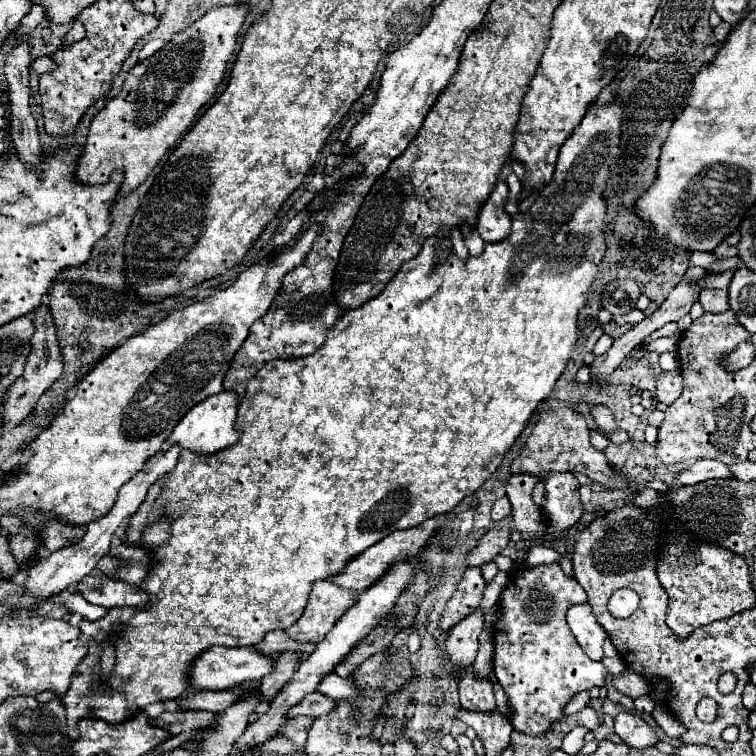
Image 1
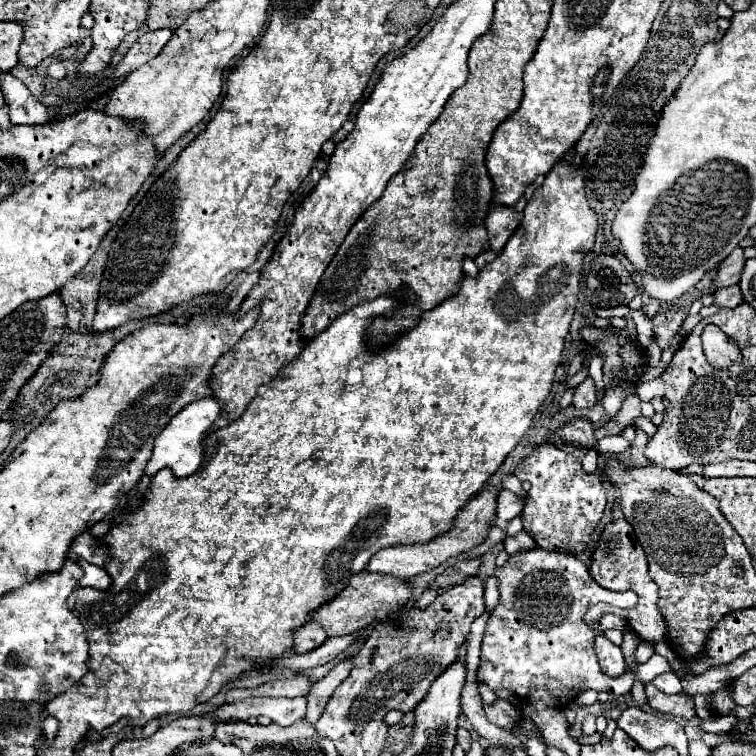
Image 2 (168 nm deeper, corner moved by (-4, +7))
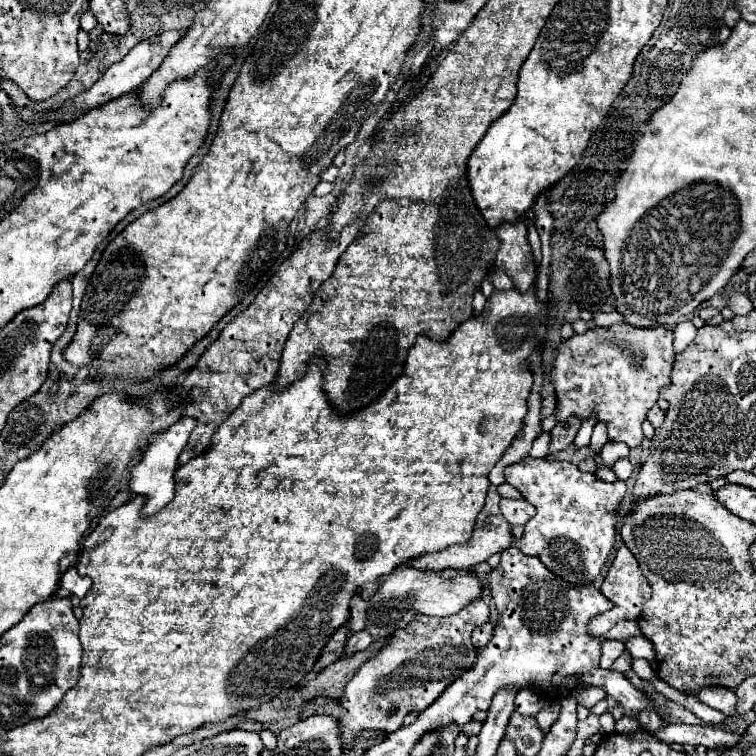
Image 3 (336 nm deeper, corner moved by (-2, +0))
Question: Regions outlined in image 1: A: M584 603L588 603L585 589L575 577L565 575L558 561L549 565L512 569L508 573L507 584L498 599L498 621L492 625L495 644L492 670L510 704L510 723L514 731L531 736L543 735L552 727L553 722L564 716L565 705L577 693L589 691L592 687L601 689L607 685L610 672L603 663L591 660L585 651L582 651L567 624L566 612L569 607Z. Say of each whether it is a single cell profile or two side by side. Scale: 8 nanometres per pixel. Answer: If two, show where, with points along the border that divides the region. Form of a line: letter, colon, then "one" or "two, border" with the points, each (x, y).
A: one

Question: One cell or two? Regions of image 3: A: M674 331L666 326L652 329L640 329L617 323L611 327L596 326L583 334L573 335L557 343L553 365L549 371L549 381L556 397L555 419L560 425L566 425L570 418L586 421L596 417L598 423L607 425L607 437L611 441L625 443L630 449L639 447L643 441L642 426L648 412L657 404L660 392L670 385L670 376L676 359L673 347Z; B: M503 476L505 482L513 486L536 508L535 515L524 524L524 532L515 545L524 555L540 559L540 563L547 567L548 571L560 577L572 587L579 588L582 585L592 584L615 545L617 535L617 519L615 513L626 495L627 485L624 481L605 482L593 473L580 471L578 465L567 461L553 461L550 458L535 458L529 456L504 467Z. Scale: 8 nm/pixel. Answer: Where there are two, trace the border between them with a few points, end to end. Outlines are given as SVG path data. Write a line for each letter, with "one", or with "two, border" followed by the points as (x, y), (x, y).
A: one
B: one

